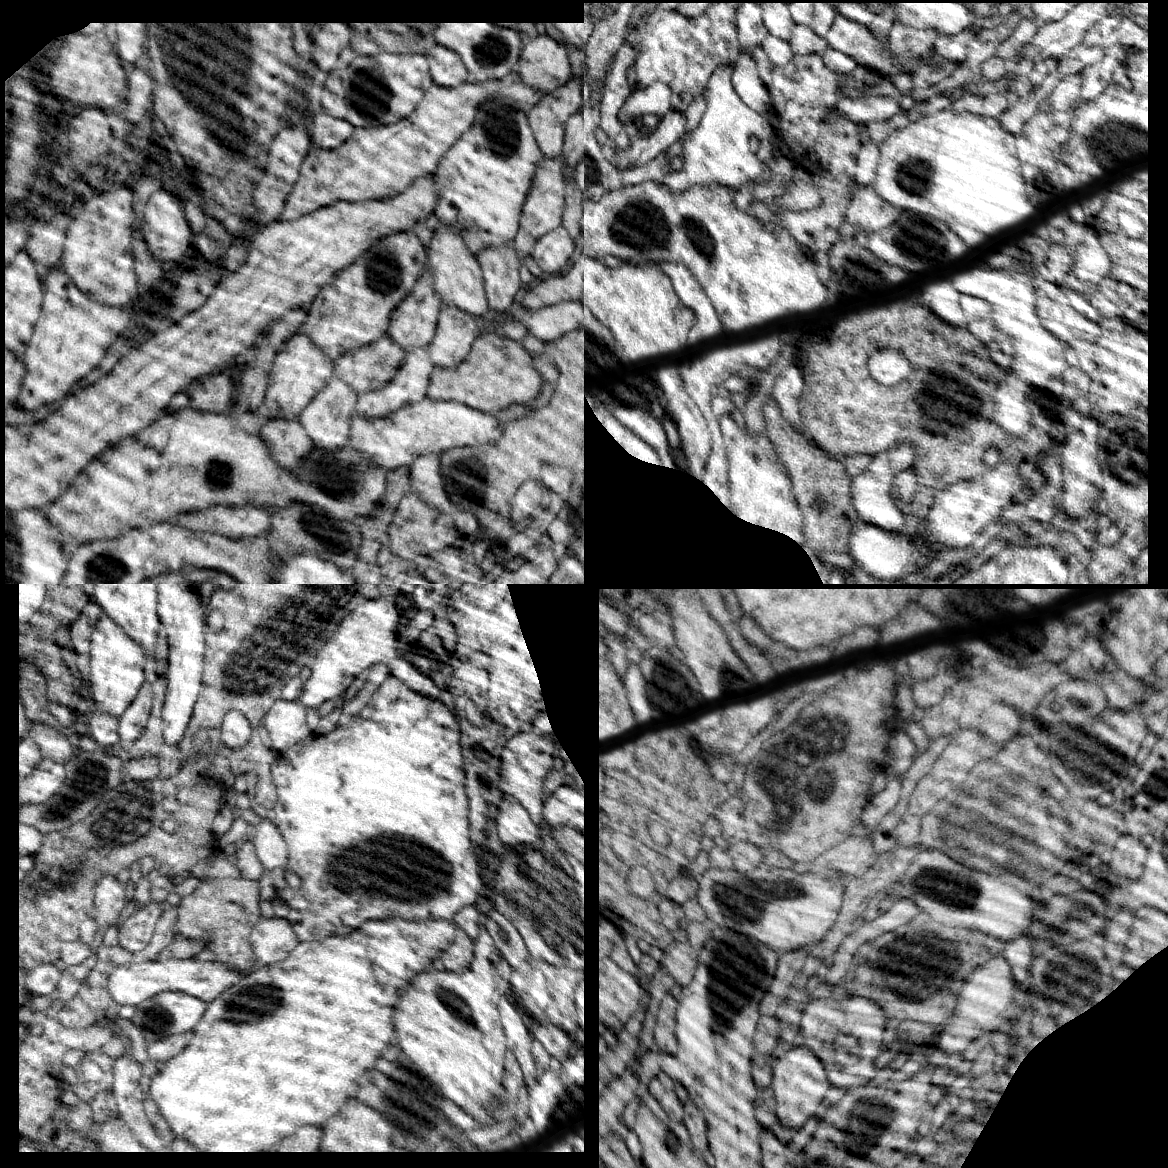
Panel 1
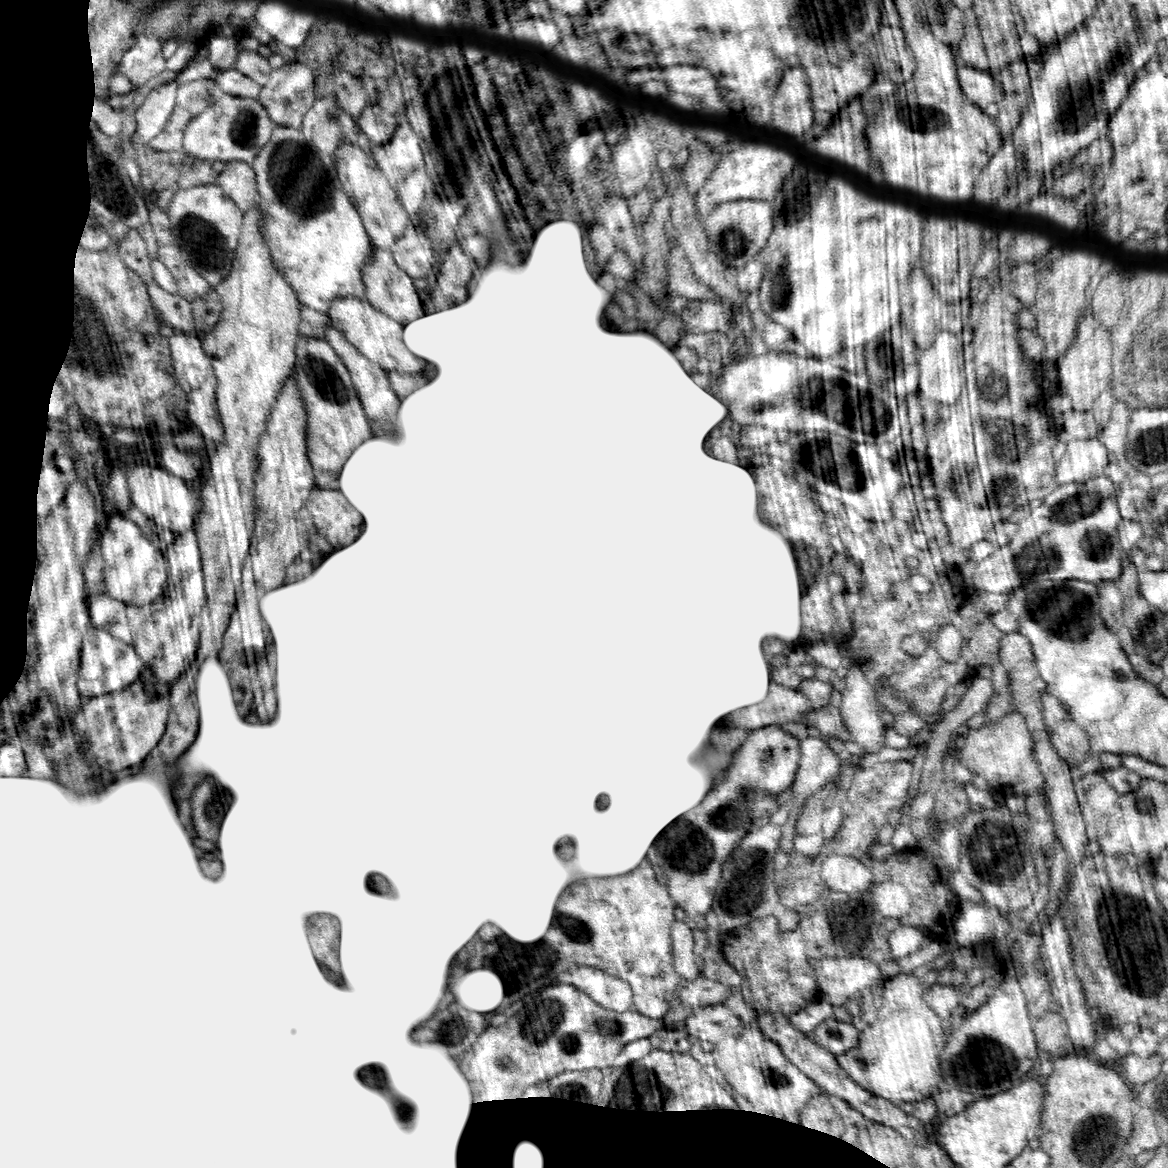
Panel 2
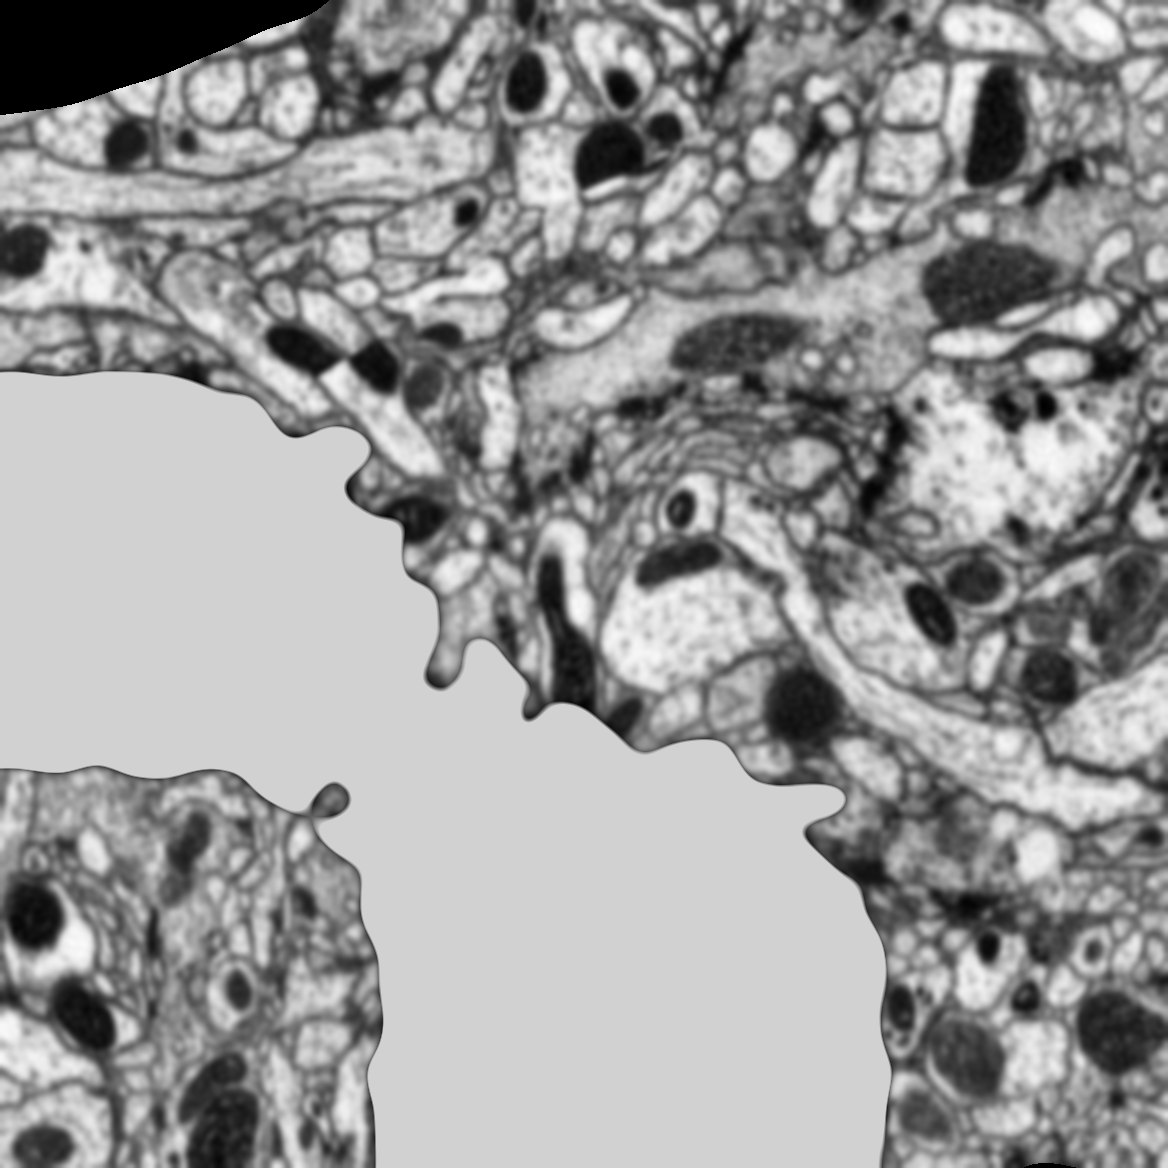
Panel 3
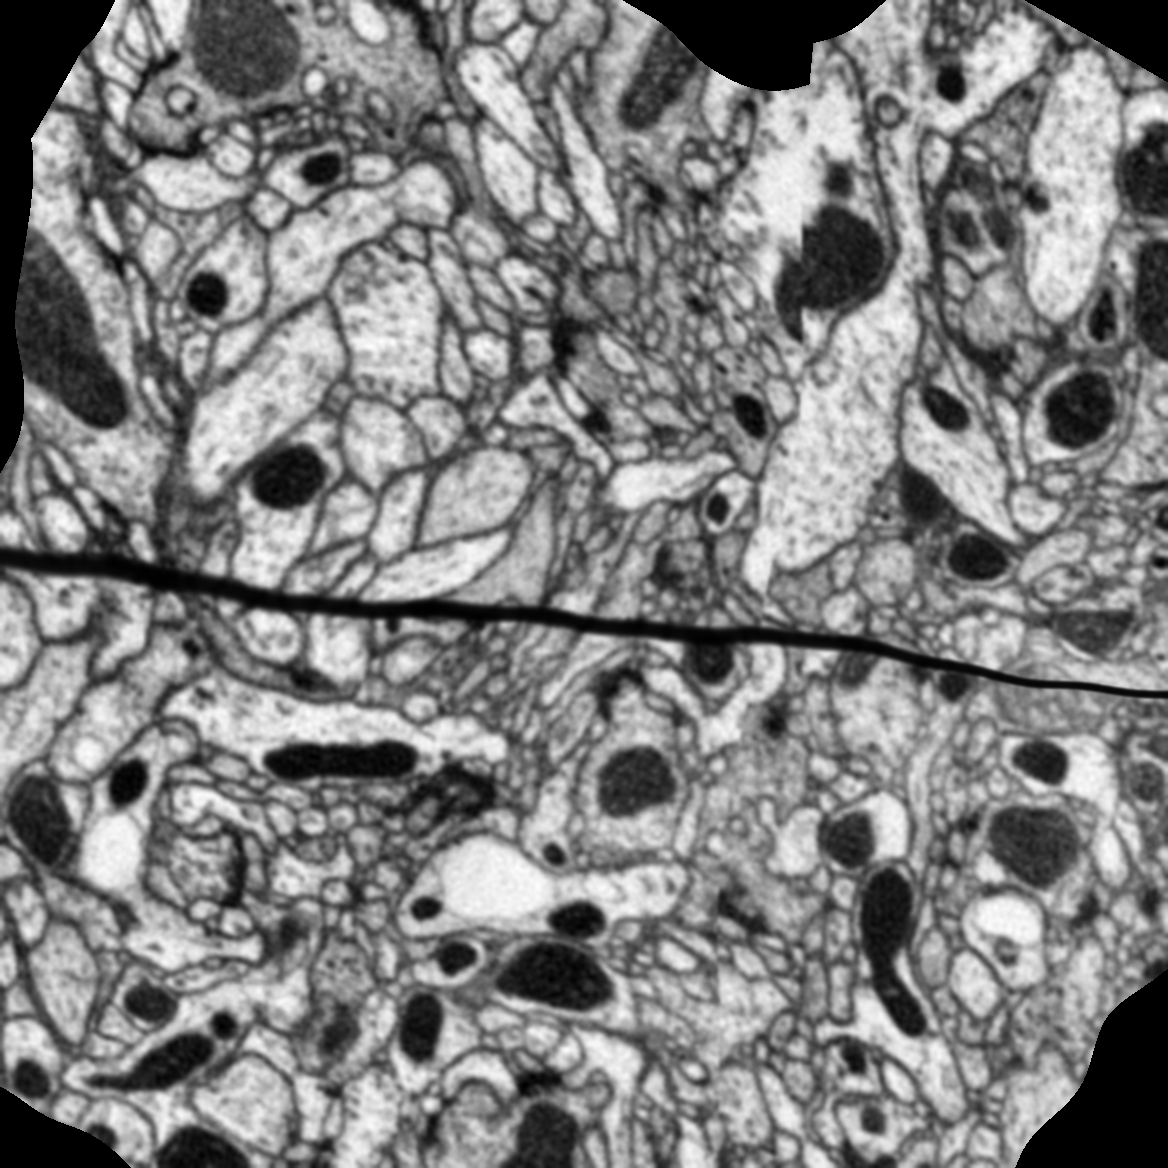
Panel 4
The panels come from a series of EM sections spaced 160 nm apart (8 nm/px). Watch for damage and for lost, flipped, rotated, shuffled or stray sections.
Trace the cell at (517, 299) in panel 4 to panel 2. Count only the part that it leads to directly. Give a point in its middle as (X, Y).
(403, 164)

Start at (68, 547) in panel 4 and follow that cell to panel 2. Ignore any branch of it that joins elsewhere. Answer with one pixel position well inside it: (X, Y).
(168, 502)

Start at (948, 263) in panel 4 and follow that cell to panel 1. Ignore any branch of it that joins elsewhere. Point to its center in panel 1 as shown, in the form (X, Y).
(509, 943)

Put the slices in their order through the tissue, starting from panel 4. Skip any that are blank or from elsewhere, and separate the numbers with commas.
4, 1, 2, 3

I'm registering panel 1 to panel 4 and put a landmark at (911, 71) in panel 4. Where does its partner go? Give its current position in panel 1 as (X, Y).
(518, 763)

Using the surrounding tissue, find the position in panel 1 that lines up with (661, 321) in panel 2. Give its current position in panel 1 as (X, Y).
(67, 1016)

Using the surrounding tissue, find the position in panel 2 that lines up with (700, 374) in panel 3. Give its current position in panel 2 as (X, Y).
(563, 192)

